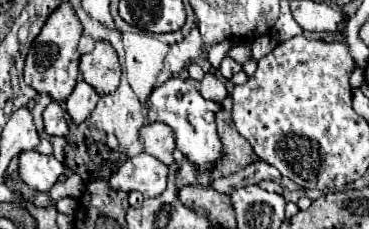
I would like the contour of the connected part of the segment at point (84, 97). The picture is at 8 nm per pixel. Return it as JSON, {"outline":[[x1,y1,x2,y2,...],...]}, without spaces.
{"outline":[[79,79,73,93,67,97,67,113,73,117,75,123,83,123,91,115,99,99,101,95,89,83]]}

